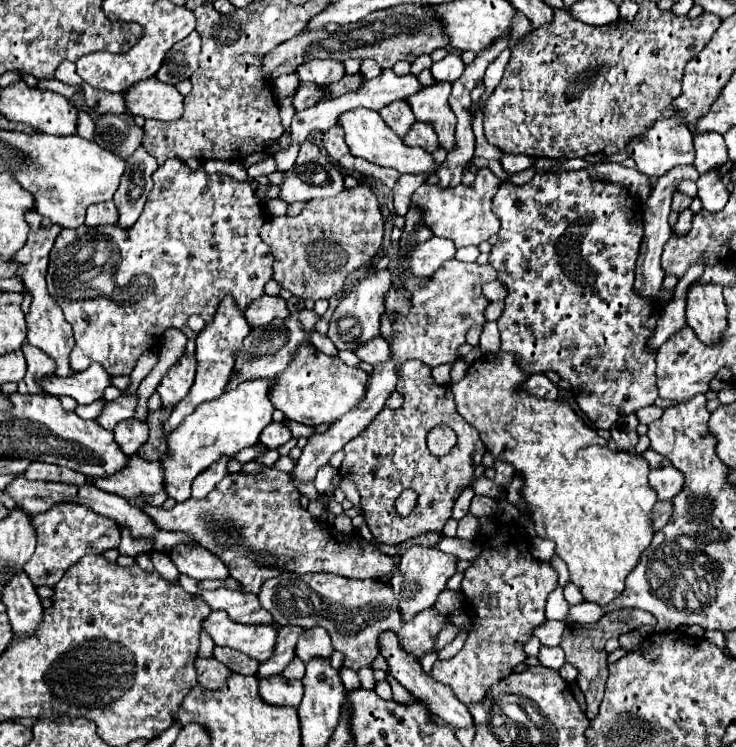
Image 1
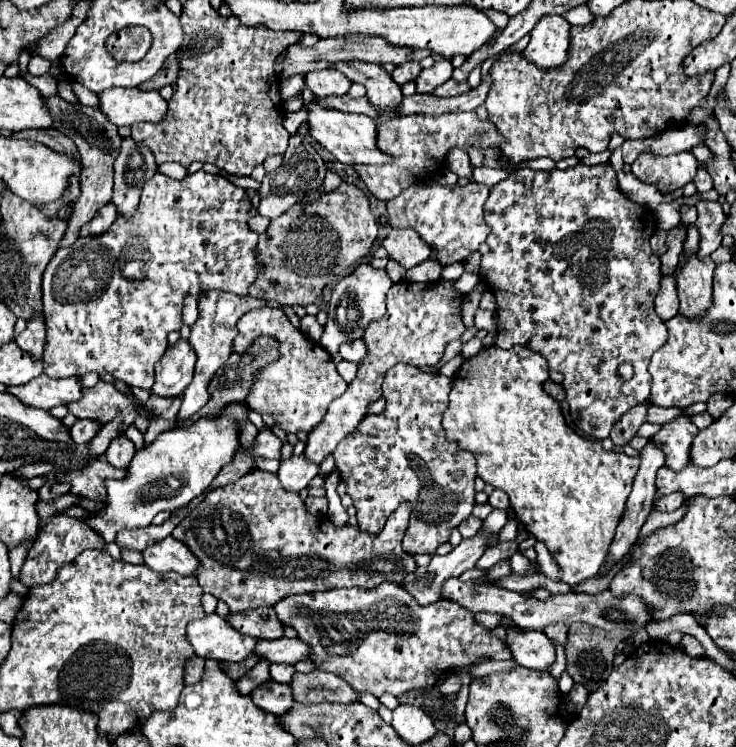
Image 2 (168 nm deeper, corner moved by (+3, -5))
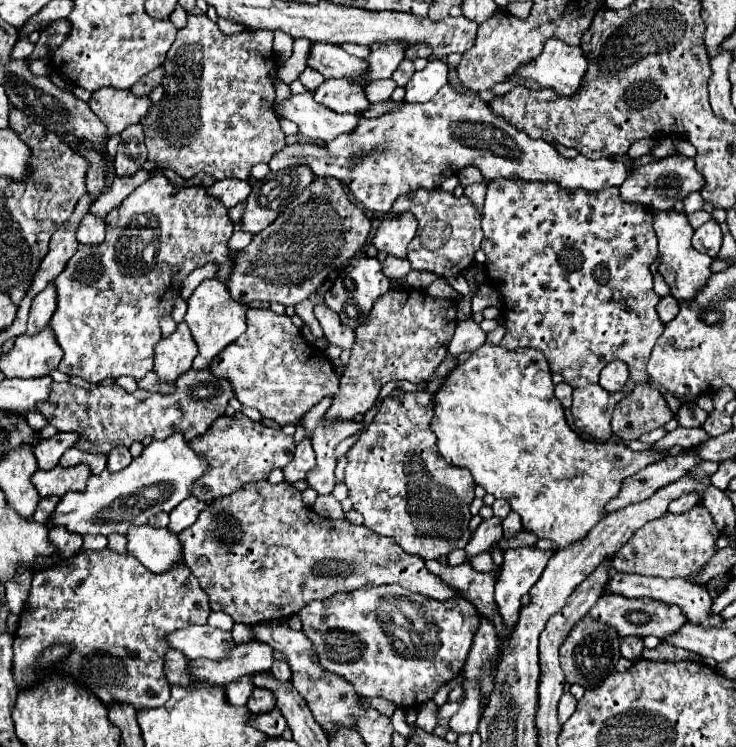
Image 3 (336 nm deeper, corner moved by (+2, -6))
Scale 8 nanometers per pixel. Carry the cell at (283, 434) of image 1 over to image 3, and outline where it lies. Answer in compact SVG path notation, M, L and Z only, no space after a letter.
M245 414L217 418L205 434L193 438L189 444L197 454L205 454L211 464L211 470L193 486L193 496L203 502L213 502L215 498L227 496L249 482L265 480L271 470L289 464L295 452L291 436L283 434L283 430L273 430L253 422Z

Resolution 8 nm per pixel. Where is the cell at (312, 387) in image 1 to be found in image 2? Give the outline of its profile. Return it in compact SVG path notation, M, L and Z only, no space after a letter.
M260 307L248 311L240 319L238 337L232 343L232 353L244 355L250 349L250 345L262 335L270 335L278 339L280 357L254 375L254 385L246 397L246 405L260 415L264 413L272 415L276 425L286 433L296 433L296 431L308 433L324 419L328 405L344 393L346 381L338 375L330 353L322 349L320 343L308 339L302 331L298 331L286 319L286 315L274 307Z

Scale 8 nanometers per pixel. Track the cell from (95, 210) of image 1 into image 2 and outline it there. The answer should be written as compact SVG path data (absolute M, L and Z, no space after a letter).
M106 203L104 207L98 209L98 213L94 215L94 219L82 227L80 233L82 233L84 237L86 237L86 235L102 235L102 233L106 233L106 231L110 229L110 225L114 223L116 215L118 215L118 213L116 213L116 207L114 207L112 203Z

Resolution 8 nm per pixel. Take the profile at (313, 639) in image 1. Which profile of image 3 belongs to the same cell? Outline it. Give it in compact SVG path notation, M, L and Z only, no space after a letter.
M251 640L247 644L239 644L231 650L225 660L207 660L199 658L191 662L191 674L195 680L207 680L217 686L225 686L241 676L267 672L273 666L273 648L265 642Z

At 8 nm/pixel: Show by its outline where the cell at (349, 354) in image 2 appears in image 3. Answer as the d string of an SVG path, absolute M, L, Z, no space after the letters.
M317 304L315 306L315 318L319 320L319 324L323 328L323 334L331 344L339 346L341 350L351 350L353 348L355 332L349 330L347 326L343 326L339 316L333 310L329 310L325 304Z

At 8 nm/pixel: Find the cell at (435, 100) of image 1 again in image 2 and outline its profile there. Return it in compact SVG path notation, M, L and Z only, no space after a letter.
M454 149L450 155L448 155L448 161L446 161L448 169L452 173L456 173L458 177L464 177L464 179L472 179L472 165L470 165L470 157L466 151L460 151L460 149Z

